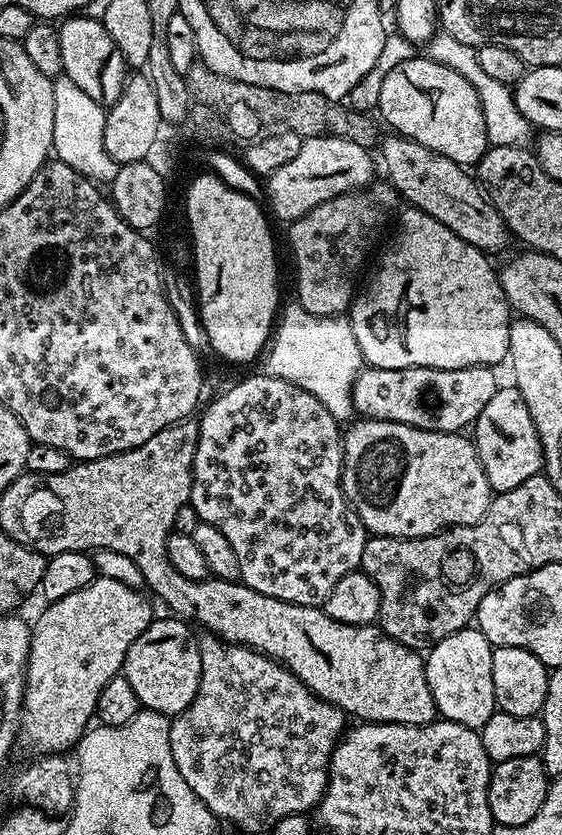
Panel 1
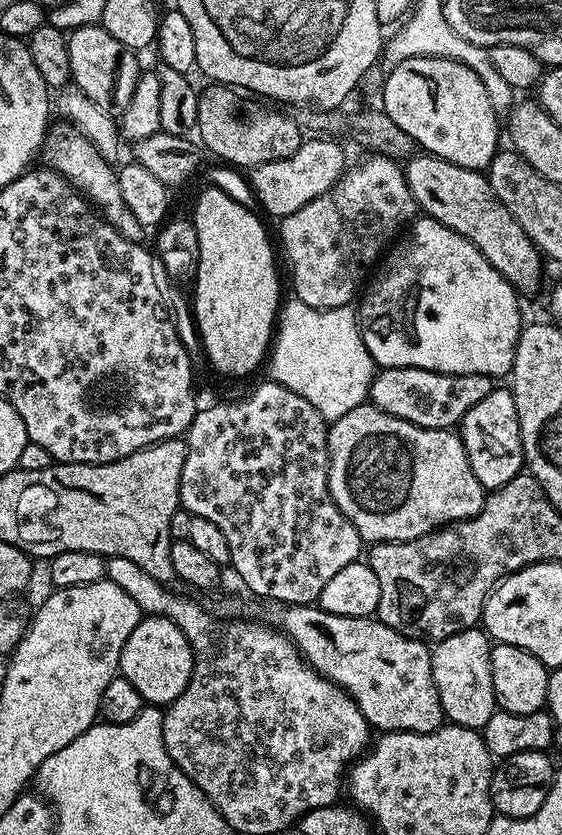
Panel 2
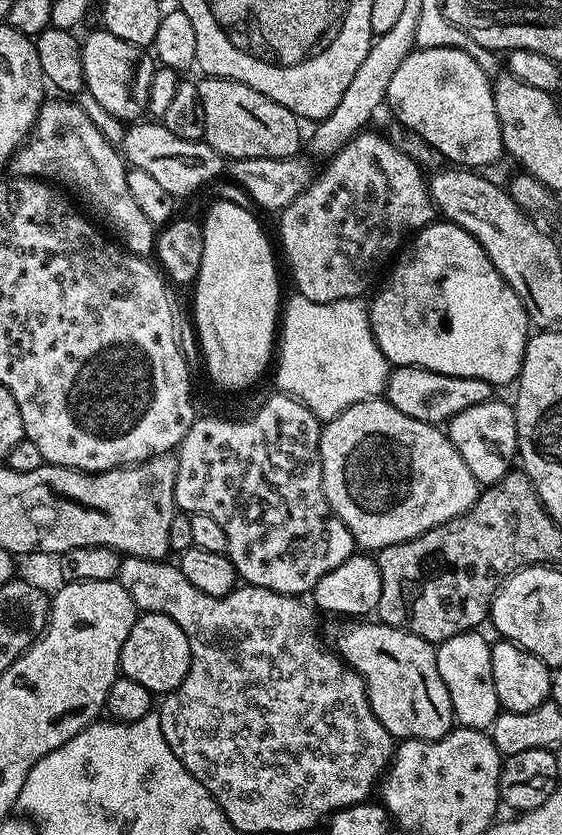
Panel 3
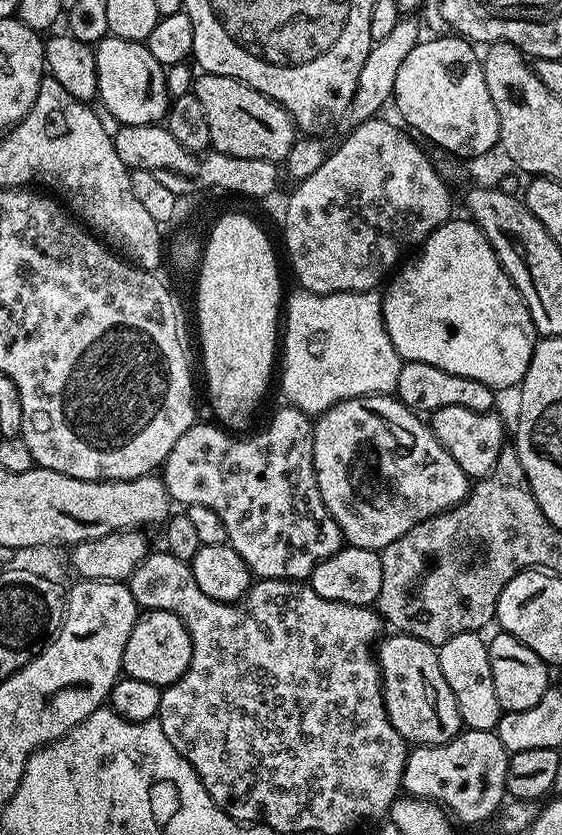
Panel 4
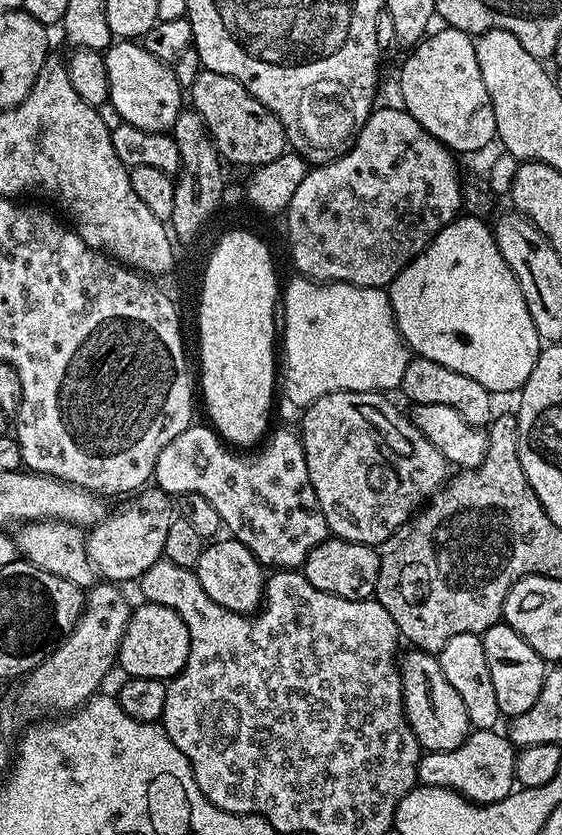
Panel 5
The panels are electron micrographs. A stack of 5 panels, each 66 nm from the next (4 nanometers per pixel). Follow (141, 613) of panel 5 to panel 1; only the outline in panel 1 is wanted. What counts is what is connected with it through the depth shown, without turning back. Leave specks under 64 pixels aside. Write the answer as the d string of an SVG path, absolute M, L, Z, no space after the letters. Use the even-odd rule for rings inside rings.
M179 618L167 619L153 619L152 624L146 626L146 630L142 630L142 634L138 634L138 638L134 638L134 646L130 646L130 650L126 650L122 675L126 678L126 682L130 682L134 694L138 694L141 705L147 711L161 712L164 716L171 718L182 710L186 710L186 706L190 706L190 702L194 702L194 694L198 694L202 662L197 637L195 635L192 637L192 632L188 629L191 627Z

